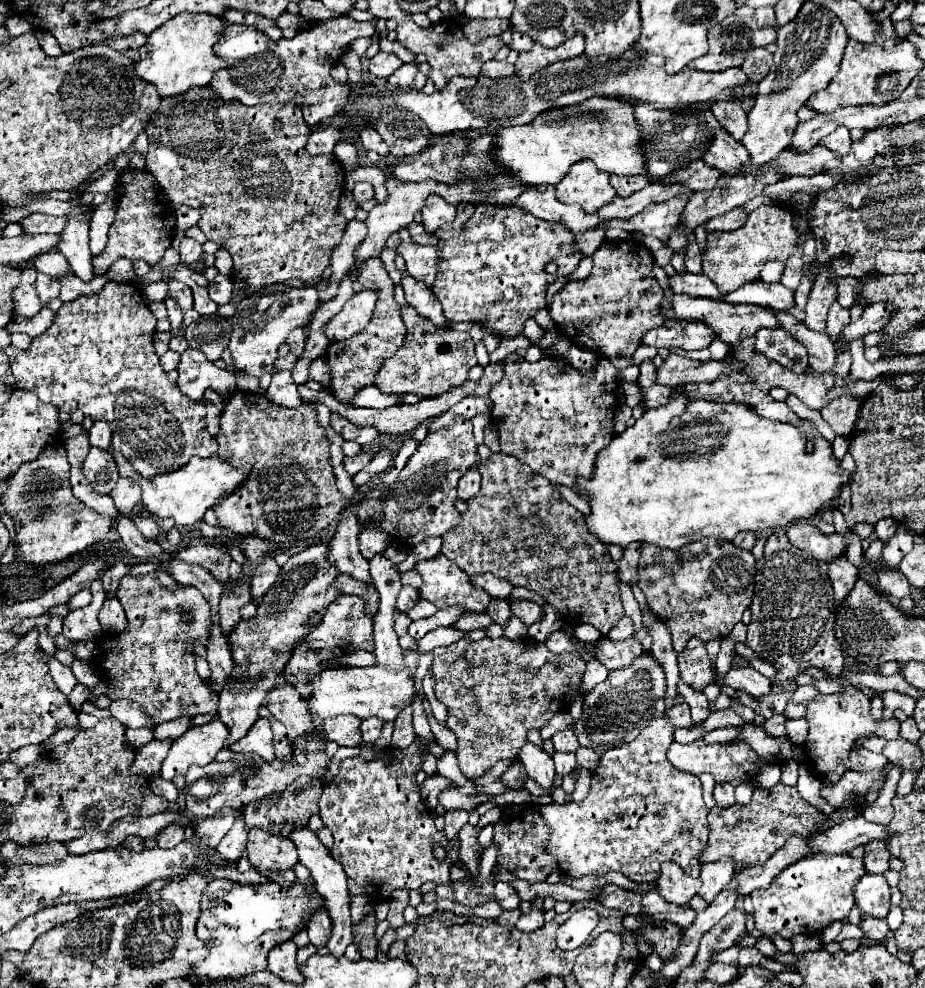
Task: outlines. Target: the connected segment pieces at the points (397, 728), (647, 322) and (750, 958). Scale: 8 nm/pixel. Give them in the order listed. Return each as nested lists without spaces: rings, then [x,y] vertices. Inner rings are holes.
[[[404,707],[400,715],[394,721],[394,735],[392,735],[392,747],[406,749],[414,741],[416,733],[412,729],[412,707]]]
[[[626,239],[620,243],[602,243],[598,247],[598,251],[592,255],[594,267],[592,273],[584,279],[584,281],[576,281],[576,283],[568,283],[558,295],[556,299],[550,303],[550,317],[556,323],[558,331],[570,339],[574,345],[596,351],[600,355],[606,355],[614,367],[624,369],[628,365],[634,365],[634,351],[642,345],[640,343],[640,335],[644,335],[644,331],[658,327],[664,323],[662,317],[662,293],[656,293],[656,279],[652,275],[652,267],[654,267],[654,257],[650,253],[650,249],[640,247],[640,241],[636,239]]]
[[[755,946],[742,947],[738,957],[738,966],[746,968],[751,965],[759,965],[763,957]]]

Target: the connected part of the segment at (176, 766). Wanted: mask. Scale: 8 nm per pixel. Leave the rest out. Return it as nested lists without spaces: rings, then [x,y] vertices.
[[[214,719],[200,727],[190,727],[182,737],[178,737],[160,769],[160,777],[172,781],[176,775],[186,775],[192,765],[204,767],[214,761],[216,753],[224,749],[228,739],[228,729],[222,721]]]

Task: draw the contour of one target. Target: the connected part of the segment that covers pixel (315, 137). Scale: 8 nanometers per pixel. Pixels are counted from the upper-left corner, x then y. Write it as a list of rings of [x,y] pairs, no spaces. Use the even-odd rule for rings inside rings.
[[[318,127],[316,131],[310,133],[310,139],[306,143],[306,151],[310,155],[332,153],[332,149],[340,141],[340,137],[342,137],[340,129],[334,129],[334,127]]]

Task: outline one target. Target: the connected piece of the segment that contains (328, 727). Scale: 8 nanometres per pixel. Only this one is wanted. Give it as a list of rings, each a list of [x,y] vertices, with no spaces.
[[[352,715],[332,717],[328,721],[316,721],[316,729],[326,733],[328,741],[336,741],[338,745],[358,745],[360,737],[360,719],[352,719]]]

